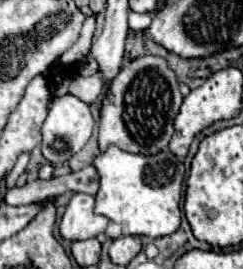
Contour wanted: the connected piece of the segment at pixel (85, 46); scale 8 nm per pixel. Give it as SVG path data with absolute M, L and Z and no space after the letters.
M94 16L86 18L86 22L84 22L84 26L82 26L82 32L80 32L78 42L76 42L76 44L66 52L66 54L62 54L62 56L60 56L60 60L62 60L64 64L78 62L78 60L84 60L84 58L86 58L86 54L88 54L88 50L90 50L90 42L92 42L94 28L96 28L96 18L94 18Z

